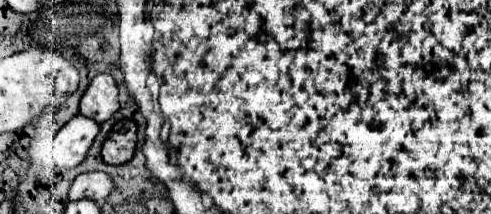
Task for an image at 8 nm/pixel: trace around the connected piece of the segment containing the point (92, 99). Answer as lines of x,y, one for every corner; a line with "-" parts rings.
107,73
97,75
81,99
81,115
105,123
119,109
119,87

